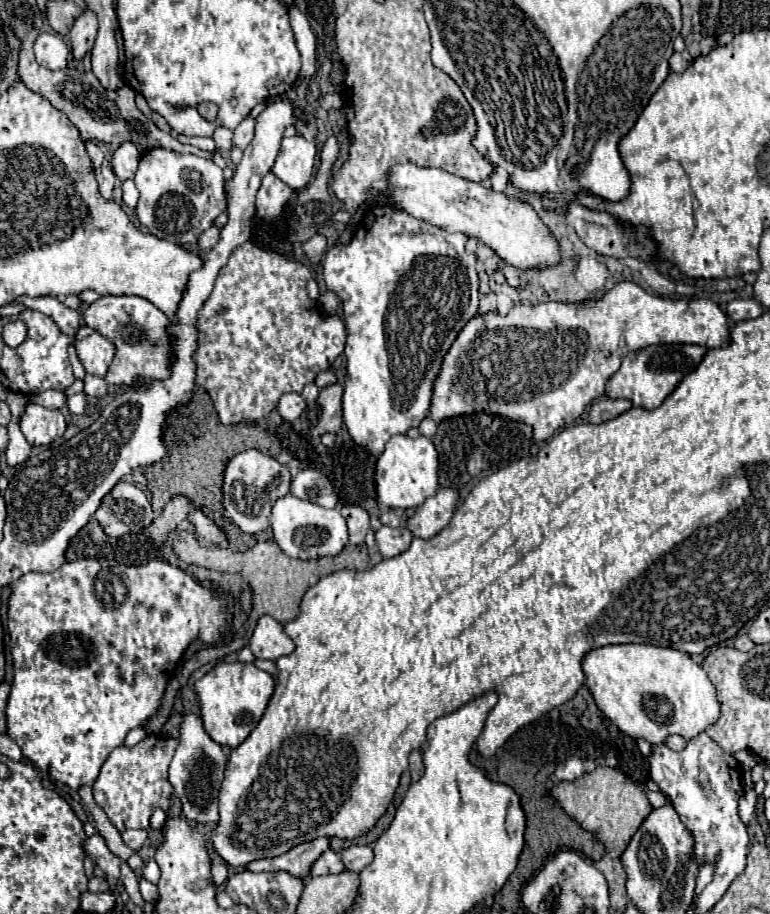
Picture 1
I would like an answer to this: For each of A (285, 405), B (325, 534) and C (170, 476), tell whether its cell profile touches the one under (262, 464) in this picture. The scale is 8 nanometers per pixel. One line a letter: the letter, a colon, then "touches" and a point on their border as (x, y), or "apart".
A: apart
B: touches (272, 509)
C: touches (222, 485)

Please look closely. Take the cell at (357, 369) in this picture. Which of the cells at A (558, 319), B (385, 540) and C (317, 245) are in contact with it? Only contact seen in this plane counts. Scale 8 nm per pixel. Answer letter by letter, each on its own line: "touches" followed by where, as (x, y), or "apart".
A: touches (442, 360)
B: apart
C: touches (323, 256)

